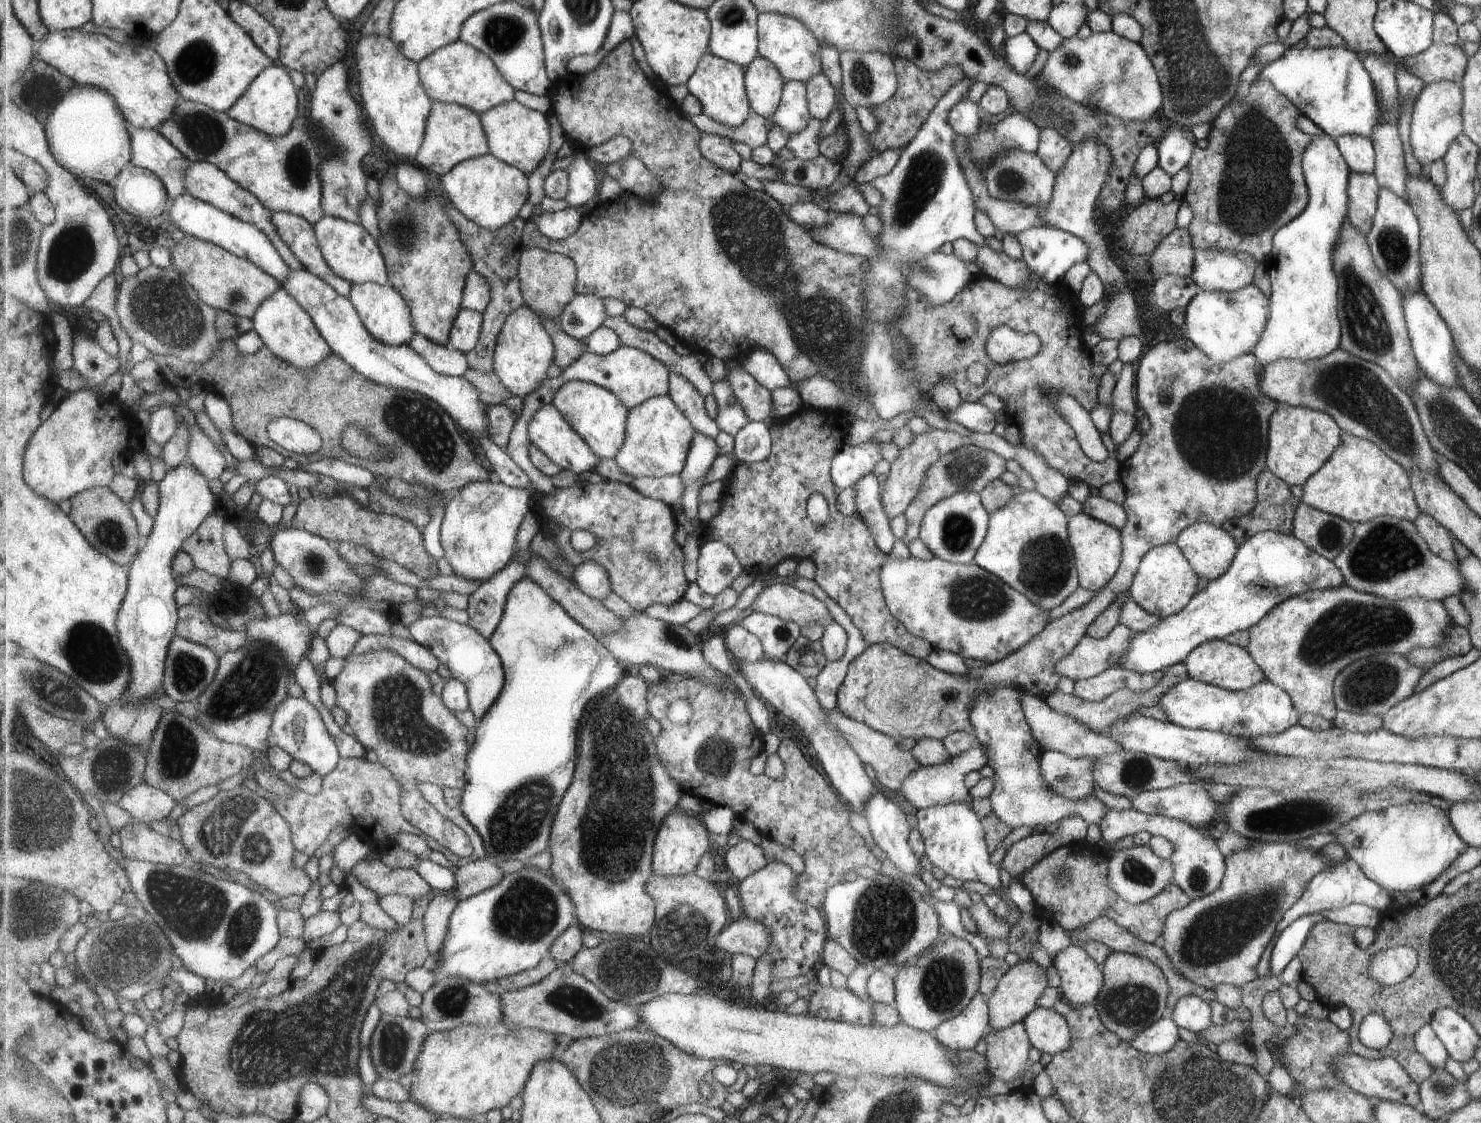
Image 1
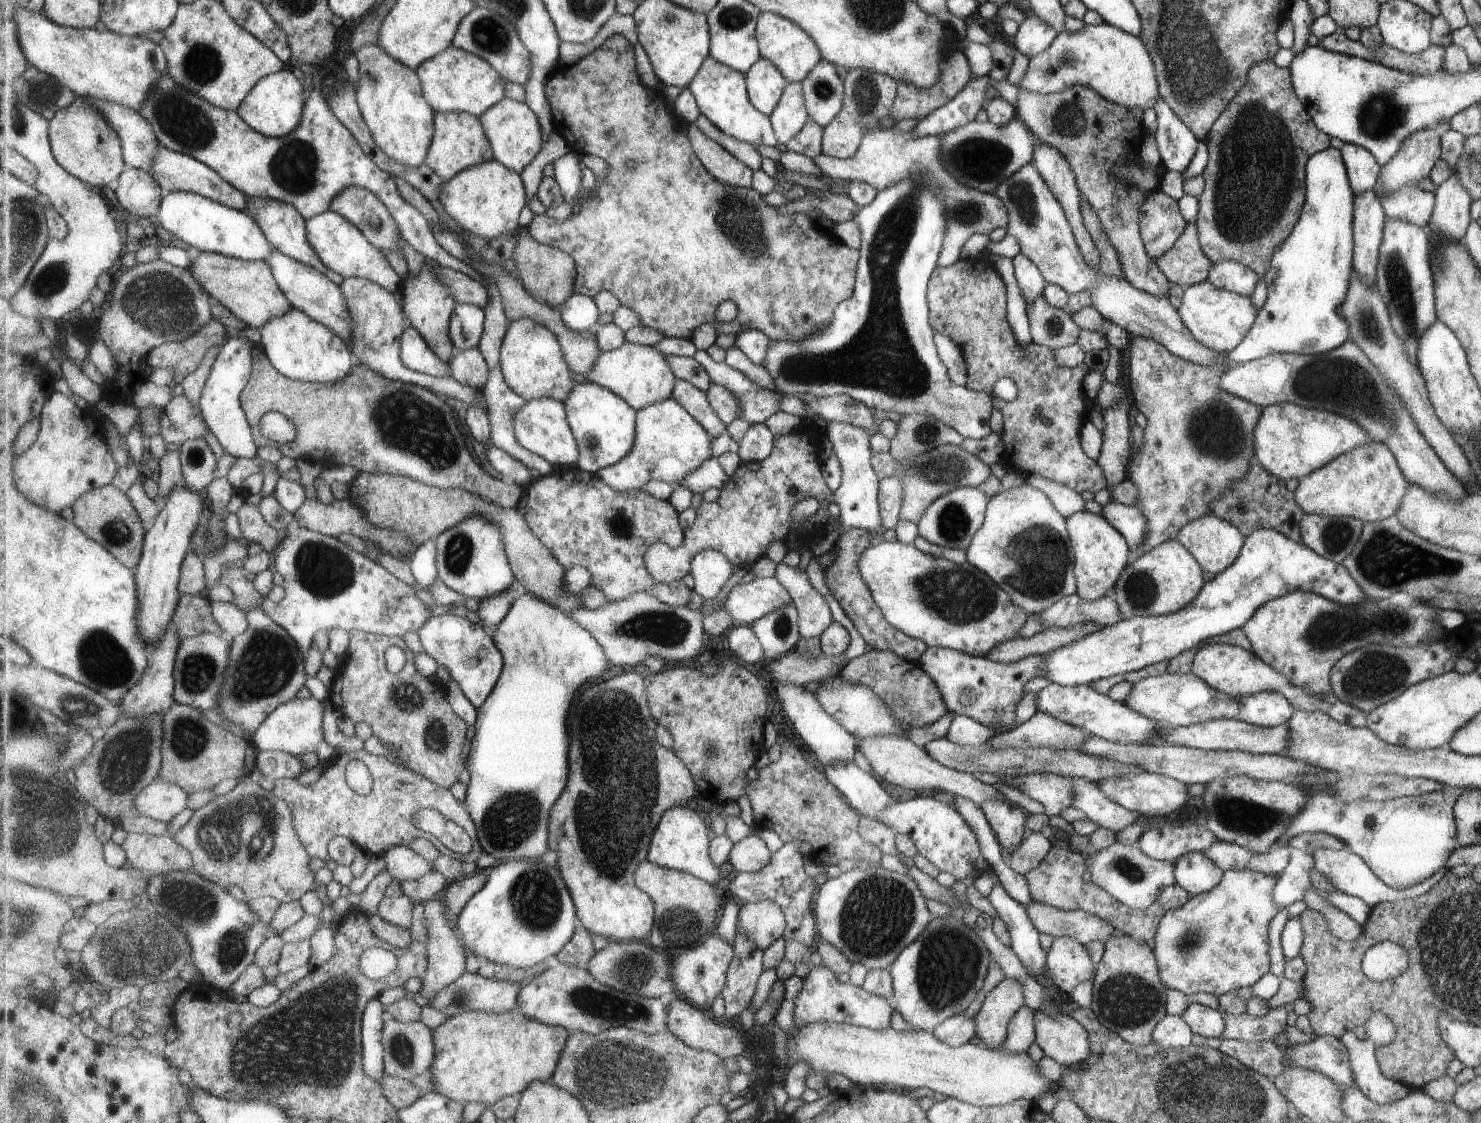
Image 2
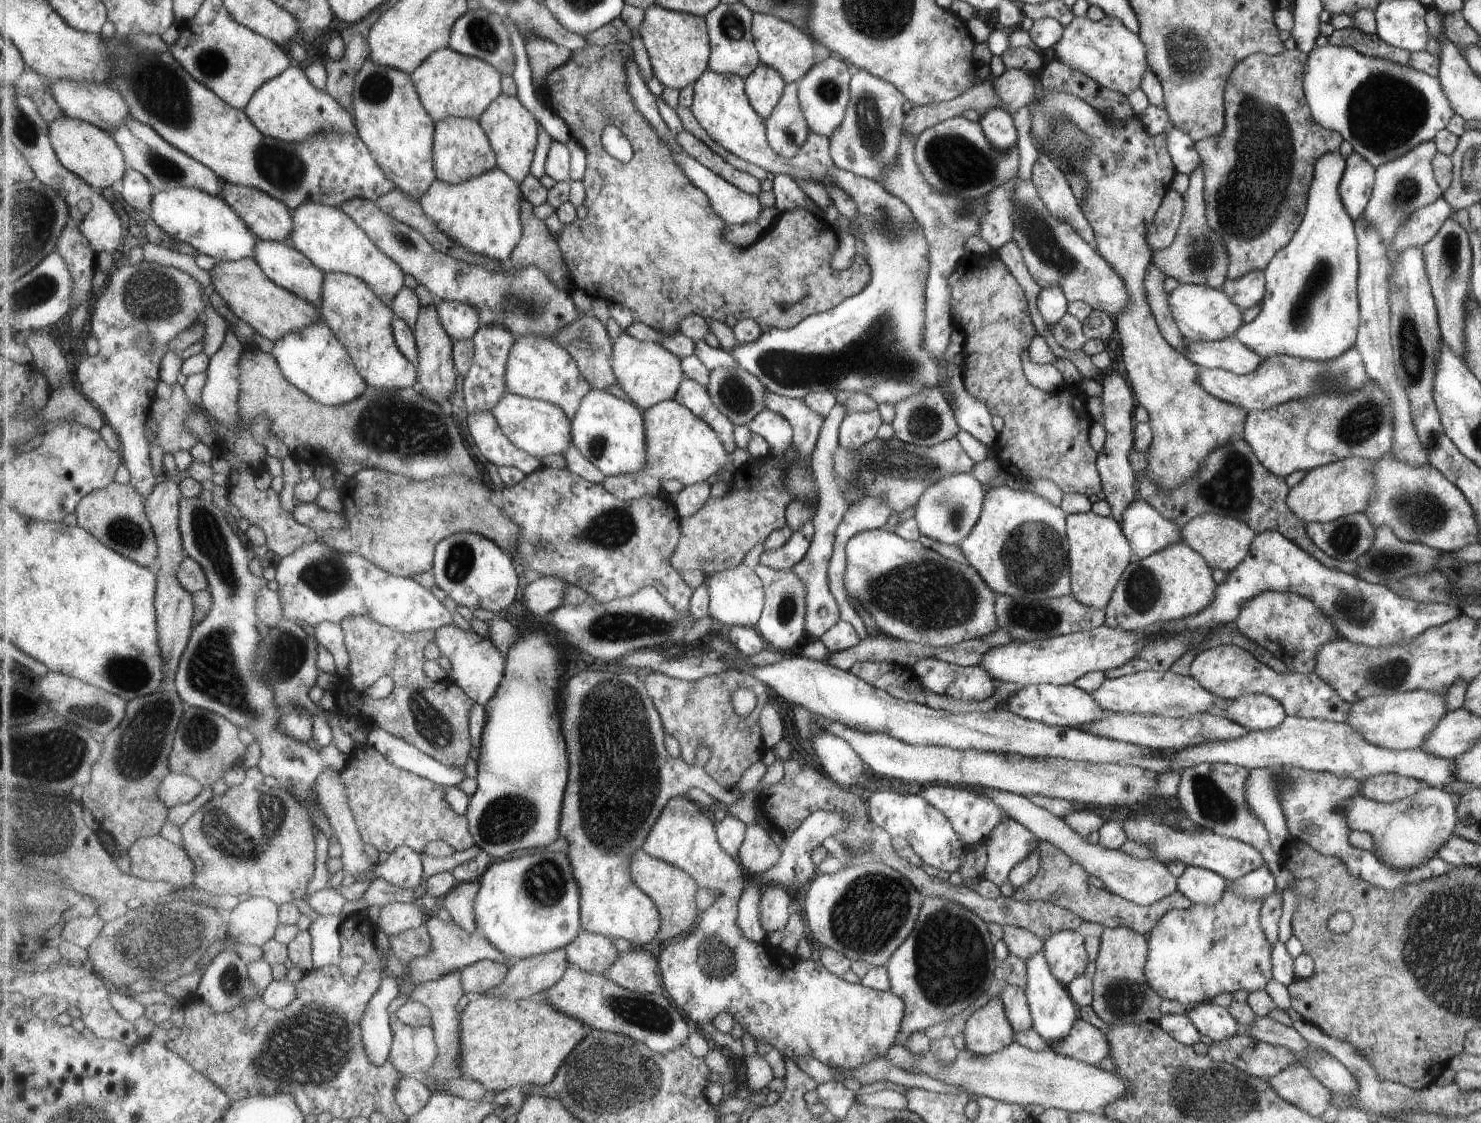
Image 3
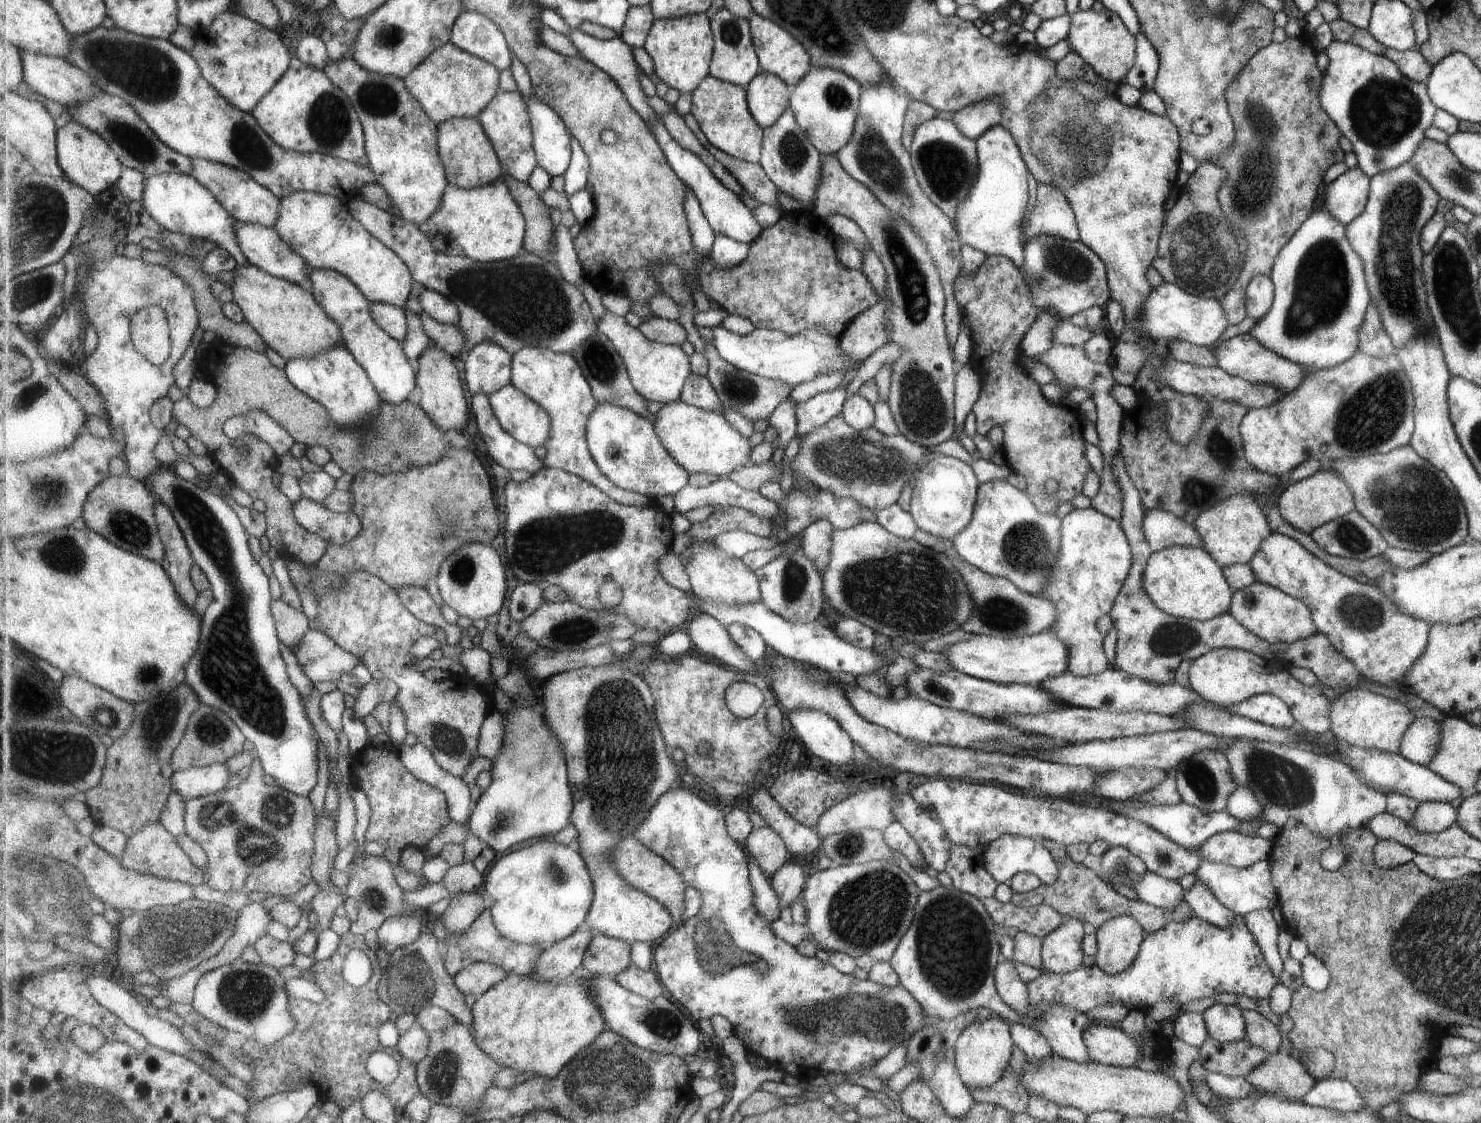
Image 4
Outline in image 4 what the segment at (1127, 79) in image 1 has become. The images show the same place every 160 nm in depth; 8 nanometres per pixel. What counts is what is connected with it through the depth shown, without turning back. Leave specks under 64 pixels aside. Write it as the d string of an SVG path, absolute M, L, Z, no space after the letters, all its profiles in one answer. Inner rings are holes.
M1085 9L1070 14L1070 25L1068 35L1066 36L1068 48L1075 51L1083 62L1086 62L1101 78L1111 81L1115 84L1121 84L1125 73L1132 67L1136 54L1136 39L1126 28L1124 21L1117 16L1117 13L1103 9L1102 11L1094 11L1093 9ZM989 97L971 103L954 112L951 120L967 138L975 140L983 131L996 125L1002 118L1002 104L999 97Z

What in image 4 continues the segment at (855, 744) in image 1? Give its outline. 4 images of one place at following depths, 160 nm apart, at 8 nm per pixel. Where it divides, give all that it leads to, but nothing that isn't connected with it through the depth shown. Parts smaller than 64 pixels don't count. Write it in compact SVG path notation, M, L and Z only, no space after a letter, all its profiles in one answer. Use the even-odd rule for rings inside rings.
M1149 870L1130 888L1135 891L1137 901L1154 907L1174 907L1183 901L1183 889L1176 880L1163 878Z

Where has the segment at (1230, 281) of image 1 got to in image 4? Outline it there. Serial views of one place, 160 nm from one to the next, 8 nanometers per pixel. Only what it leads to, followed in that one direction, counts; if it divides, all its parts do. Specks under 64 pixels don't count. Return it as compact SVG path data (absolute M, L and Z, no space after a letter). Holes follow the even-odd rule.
M1257 275L1249 282L1244 292L1244 309L1254 323L1264 318L1273 298L1274 288L1268 276Z

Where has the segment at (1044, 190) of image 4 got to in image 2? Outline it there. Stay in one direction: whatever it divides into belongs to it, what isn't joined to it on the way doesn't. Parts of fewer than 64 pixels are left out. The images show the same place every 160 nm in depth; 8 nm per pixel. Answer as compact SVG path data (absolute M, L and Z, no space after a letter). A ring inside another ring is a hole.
M1042 142L1033 145L1030 162L1043 177L1045 184L1052 189L1053 196L1056 196L1056 199L1060 201L1061 208L1064 209L1064 215L1068 219L1068 224L1071 226L1076 244L1079 246L1081 254L1085 256L1085 260L1087 260L1089 265L1097 267L1100 262L1100 255L1098 248L1095 245L1095 241L1092 239L1088 229L1085 228L1083 214L1080 212L1079 205L1081 194L1077 188L1076 178L1073 178L1074 172L1071 172L1072 168L1069 168L1067 159L1055 147Z

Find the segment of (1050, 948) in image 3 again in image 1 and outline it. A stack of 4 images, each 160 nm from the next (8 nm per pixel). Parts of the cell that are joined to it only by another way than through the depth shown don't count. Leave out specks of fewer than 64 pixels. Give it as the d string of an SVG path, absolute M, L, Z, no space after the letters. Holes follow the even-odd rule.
M1070 944L1059 950L1051 963L1060 976L1059 996L1081 1006L1092 1004L1099 996L1103 981L1102 965L1098 965L1081 947Z

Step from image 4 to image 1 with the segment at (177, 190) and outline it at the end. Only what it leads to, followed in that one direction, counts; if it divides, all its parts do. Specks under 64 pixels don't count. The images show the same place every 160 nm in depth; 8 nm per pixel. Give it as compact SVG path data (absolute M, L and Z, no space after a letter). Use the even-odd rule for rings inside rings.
M190 193L172 200L168 210L172 222L177 223L187 235L218 244L241 258L253 261L257 266L265 269L265 272L279 279L281 284L286 281L286 278L289 278L292 268L285 262L269 235L257 225L231 216L229 213L223 212L221 209L194 197Z

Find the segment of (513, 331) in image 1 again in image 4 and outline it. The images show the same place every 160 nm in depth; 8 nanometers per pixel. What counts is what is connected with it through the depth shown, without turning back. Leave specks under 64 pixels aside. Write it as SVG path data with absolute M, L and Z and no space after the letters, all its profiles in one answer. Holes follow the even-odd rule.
M525 347L512 358L512 383L529 398L537 401L552 416L552 433L547 441L544 466L572 472L613 497L621 504L631 506L659 505L660 501L647 495L618 487L599 468L588 445L588 420L596 410L598 400L593 394L581 365L573 353L558 353L550 348Z

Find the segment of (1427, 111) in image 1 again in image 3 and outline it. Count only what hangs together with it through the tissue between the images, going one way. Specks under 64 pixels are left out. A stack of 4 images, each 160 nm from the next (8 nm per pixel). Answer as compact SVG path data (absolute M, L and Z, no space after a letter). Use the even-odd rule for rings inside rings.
M1428 140L1417 144L1404 155L1375 168L1375 182L1372 183L1372 192L1367 206L1362 211L1361 219L1370 222L1370 225L1373 225L1380 233L1380 237L1389 250L1391 265L1394 265L1397 254L1392 253L1390 248L1392 244L1390 240L1395 228L1408 217L1410 212L1442 196L1443 192L1436 183L1432 172L1432 158L1437 151L1436 144L1432 140Z

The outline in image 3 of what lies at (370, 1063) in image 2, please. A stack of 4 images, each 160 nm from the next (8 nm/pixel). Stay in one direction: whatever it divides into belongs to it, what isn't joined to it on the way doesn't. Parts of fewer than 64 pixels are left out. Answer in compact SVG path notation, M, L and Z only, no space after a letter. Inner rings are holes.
M385 976L378 991L369 1001L361 1021L369 1060L378 1067L382 1067L390 1058L395 1033L391 1028L393 1015L389 1013L389 1004L400 994L400 982L395 977Z

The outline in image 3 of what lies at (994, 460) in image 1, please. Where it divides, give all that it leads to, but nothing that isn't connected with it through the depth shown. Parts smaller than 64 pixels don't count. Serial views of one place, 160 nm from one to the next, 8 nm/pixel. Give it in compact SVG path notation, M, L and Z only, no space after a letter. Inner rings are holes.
M875 436L860 451L837 445L833 460L832 472L842 478L842 483L857 479L862 484L864 496L885 499L897 515L906 508L914 508L928 486L952 474L970 474L975 467L955 437L930 447L917 447L898 441L895 437L883 442Z

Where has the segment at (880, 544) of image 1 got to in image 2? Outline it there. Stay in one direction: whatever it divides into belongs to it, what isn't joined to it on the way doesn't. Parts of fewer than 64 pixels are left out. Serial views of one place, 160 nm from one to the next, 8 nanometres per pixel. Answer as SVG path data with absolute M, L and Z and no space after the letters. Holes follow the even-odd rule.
M831 421L826 423L824 434L830 440L832 452L838 458L841 471L840 485L832 491L828 504L833 501L839 507L838 516L840 526L835 531L829 531L808 546L813 556L822 555L833 548L839 533L846 528L853 527L869 532L884 532L880 523L880 514L877 502L878 480L871 469L869 437L866 429L854 427L845 423Z

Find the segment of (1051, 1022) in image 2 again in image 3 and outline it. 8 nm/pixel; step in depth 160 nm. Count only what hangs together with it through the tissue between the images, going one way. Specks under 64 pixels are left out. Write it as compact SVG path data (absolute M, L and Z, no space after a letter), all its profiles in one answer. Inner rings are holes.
M1077 1018L1069 1036L1051 1047L1058 1055L1063 1055L1088 1065L1098 1062L1111 1051L1106 1036L1092 1024Z

